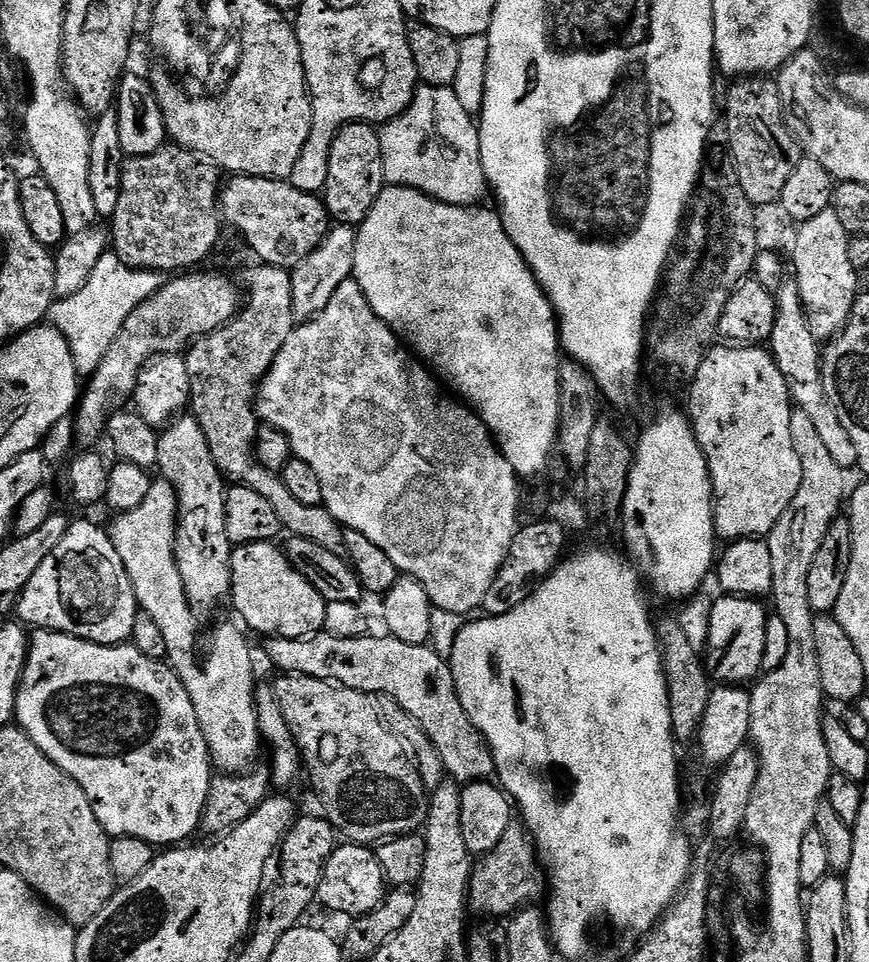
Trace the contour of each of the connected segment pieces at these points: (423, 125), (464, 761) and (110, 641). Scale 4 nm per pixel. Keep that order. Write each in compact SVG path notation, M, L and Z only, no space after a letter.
M468 36L458 46L458 75L451 88L435 88L429 84L417 87L410 106L398 118L387 121L379 129L382 146L382 166L389 185L398 188L414 188L454 206L470 208L479 205L484 192L489 191L488 179L484 177L480 153L480 130L473 114L484 108L486 94L486 66L490 58L487 36Z
M321 631L314 636L305 636L303 640L294 638L271 637L267 641L268 656L272 664L284 674L293 676L309 676L319 680L328 680L331 684L341 684L350 690L358 690L369 694L389 696L406 715L420 723L420 728L429 736L431 747L435 748L439 763L444 763L447 775L463 786L479 780L492 780L496 771L496 763L492 750L483 736L472 723L458 698L456 679L452 673L452 665L447 659L439 656L428 644L407 644L396 640L390 634L384 637L369 634L366 636L331 636Z
M73 519L66 538L54 546L54 554L30 578L15 615L29 629L61 632L92 644L120 646L131 641L138 605L130 574L114 550L111 535L88 520Z

